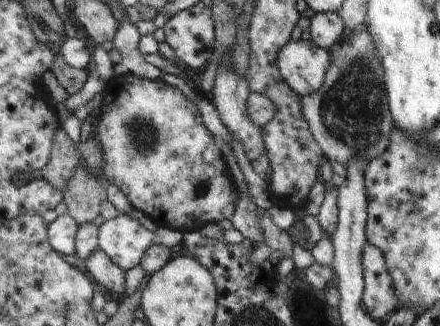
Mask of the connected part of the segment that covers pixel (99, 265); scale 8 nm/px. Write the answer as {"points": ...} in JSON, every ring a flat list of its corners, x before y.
{"points":[[95,249,85,260,87,270,107,290,125,296,126,271,117,266,101,249]]}

